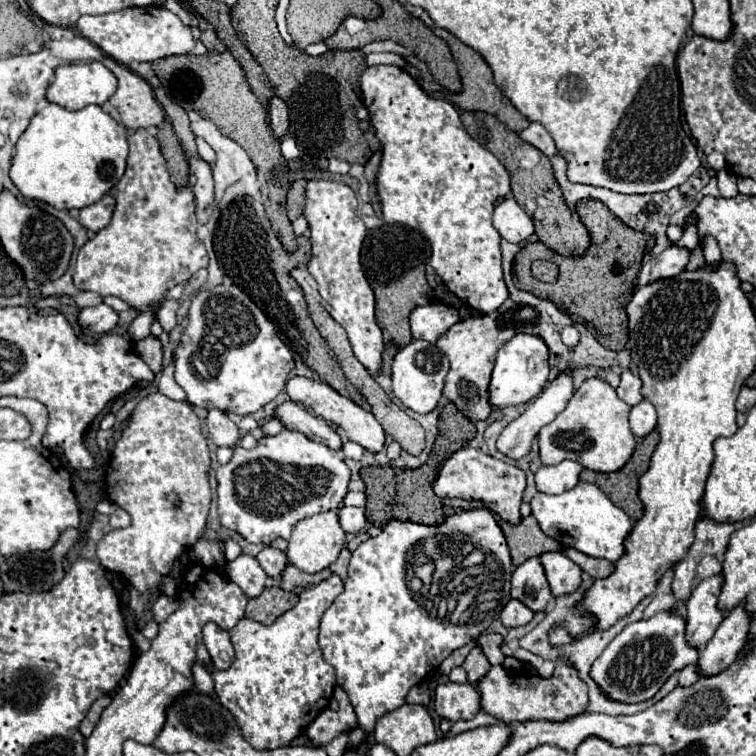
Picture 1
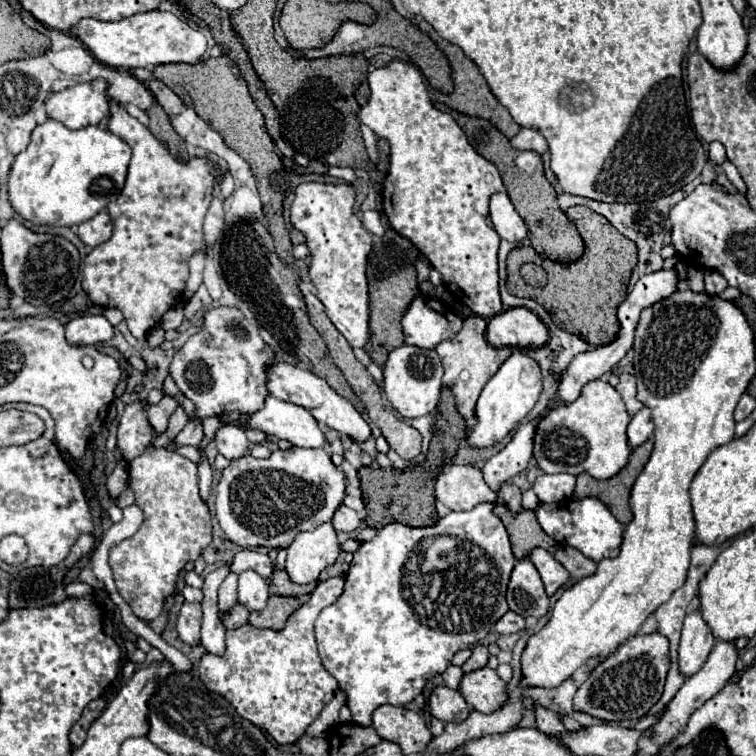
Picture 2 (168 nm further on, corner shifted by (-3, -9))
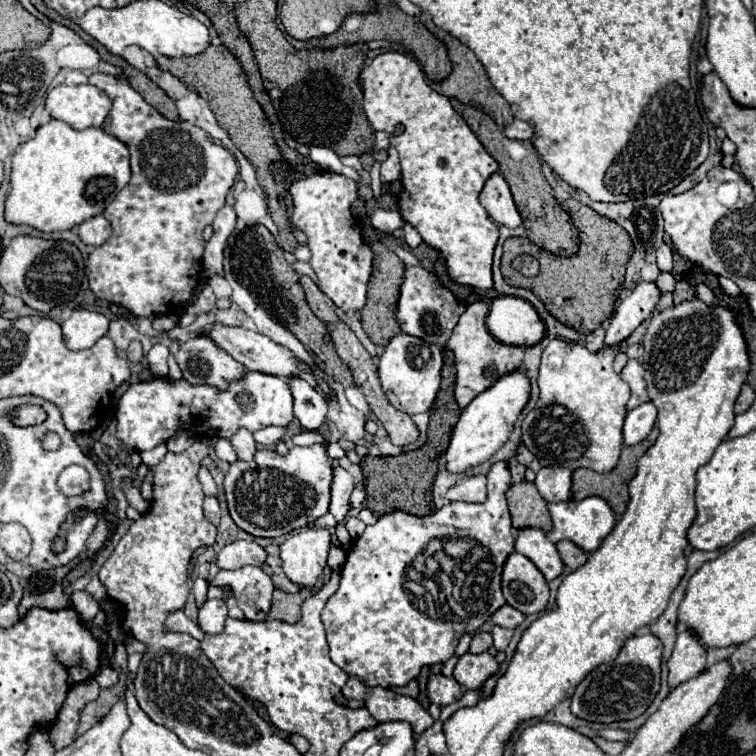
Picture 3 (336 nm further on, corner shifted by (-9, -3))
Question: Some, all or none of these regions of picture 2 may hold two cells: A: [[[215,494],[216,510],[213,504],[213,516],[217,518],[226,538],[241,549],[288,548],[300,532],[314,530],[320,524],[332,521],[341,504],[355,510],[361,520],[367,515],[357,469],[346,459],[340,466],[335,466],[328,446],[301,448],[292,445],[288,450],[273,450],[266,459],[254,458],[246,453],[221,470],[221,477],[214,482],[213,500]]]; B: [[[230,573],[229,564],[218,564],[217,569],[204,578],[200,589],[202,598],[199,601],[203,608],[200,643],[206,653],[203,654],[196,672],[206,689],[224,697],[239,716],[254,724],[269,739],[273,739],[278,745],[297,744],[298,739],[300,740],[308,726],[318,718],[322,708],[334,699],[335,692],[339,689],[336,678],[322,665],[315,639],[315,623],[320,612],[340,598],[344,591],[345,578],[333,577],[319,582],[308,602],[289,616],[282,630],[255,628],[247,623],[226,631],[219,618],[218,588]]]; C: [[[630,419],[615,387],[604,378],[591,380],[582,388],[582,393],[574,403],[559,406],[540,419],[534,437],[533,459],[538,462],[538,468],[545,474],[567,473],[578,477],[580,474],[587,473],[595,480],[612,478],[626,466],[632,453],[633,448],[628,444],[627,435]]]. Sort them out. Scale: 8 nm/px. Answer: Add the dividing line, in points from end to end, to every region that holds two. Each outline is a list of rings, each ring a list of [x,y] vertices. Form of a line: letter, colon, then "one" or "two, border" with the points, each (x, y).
A: two, border (337, 466), (345, 476), (343, 503)
B: two, border (227, 631), (224, 634), (224, 651), (220, 655), (206, 653)
C: one

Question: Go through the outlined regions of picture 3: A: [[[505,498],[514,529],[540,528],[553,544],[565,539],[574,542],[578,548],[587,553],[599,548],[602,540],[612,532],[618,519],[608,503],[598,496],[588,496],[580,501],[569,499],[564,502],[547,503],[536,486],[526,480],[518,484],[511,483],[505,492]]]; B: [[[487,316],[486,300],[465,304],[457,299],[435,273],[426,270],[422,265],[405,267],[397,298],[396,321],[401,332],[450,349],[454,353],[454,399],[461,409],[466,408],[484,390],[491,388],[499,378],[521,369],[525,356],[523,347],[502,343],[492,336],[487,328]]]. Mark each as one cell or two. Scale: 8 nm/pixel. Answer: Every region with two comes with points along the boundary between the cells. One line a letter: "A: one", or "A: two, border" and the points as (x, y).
A: two, border (547, 503), (546, 506), (552, 525), (551, 529), (546, 533)
B: two, border (466, 304), (449, 334), (449, 338), (444, 345), (445, 347)

